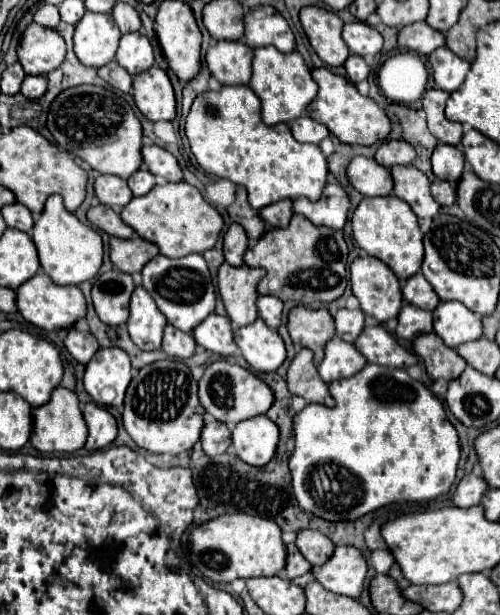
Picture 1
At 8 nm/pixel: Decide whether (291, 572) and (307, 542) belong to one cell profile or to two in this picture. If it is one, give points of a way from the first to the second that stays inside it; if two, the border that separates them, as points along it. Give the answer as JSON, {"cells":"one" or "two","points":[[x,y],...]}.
{"cells":"two","points":[[295,543],[297,545],[297,548],[300,550],[300,553],[302,553],[302,555],[304,555],[304,557],[312,564],[313,568]]}

